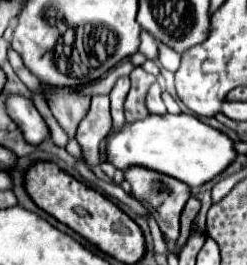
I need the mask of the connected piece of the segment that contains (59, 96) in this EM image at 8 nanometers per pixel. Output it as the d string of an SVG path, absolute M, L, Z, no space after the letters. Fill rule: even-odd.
M45 87L43 89L47 97L47 105L53 113L53 117L59 121L63 131L69 137L75 137L77 125L89 111L89 95L83 95L81 89L71 87Z

